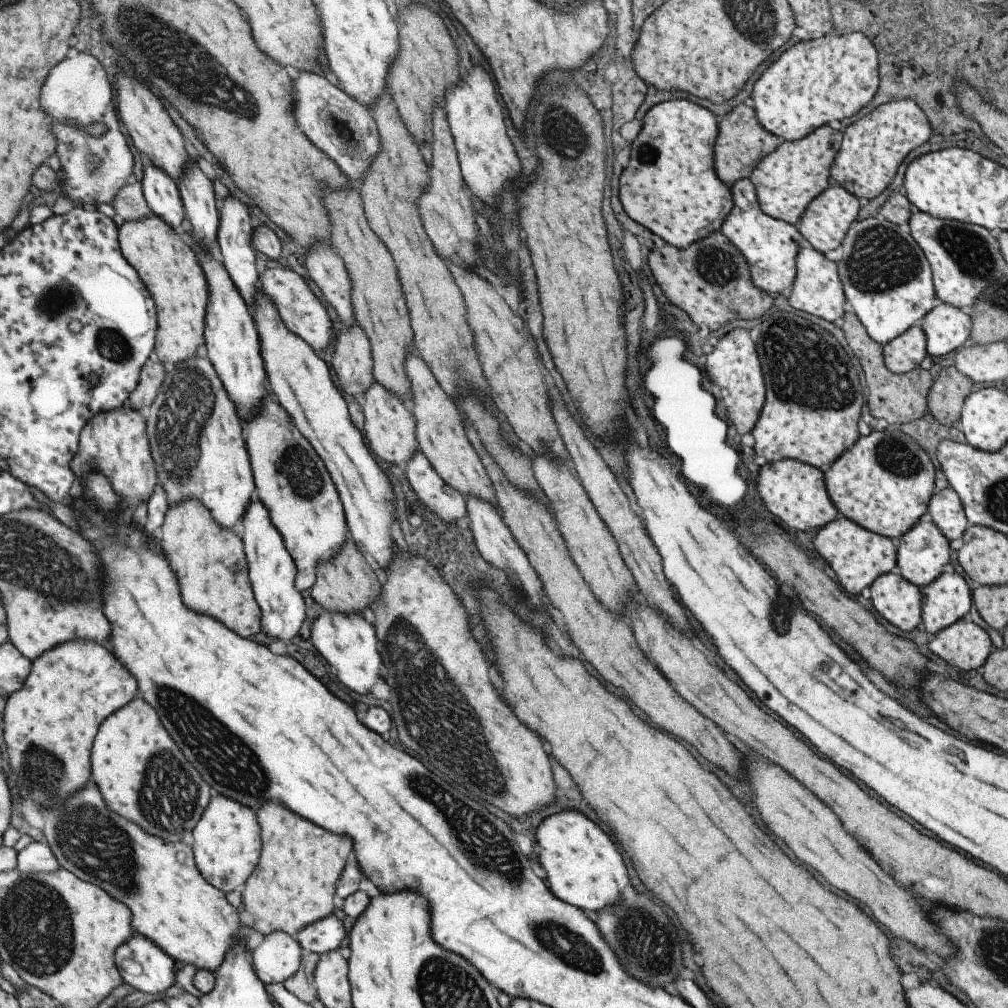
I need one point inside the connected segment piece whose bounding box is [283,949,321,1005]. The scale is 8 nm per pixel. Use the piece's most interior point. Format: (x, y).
(302, 985)

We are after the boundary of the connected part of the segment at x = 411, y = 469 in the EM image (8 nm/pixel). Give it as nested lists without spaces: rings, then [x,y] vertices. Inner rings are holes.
[[[422,451],[416,452],[405,466],[406,476],[414,492],[428,508],[432,508],[438,516],[442,516],[448,522],[458,520],[460,523],[460,520],[467,518],[465,496],[440,478]]]

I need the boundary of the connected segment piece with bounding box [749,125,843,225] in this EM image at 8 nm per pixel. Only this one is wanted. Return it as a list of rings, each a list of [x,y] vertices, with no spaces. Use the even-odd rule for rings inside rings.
[[[824,125],[802,140],[781,142],[772,154],[768,154],[754,167],[754,172],[749,176],[756,188],[762,212],[797,225],[810,202],[833,183],[830,169],[842,141],[842,132]]]

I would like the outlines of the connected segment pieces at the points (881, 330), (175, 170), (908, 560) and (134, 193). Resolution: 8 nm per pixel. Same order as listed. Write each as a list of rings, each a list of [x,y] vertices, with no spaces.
[[[880,214],[856,220],[841,245],[842,258],[837,268],[846,302],[870,338],[884,346],[906,330],[919,326],[938,299],[930,264],[909,226],[894,224]]]
[[[118,76],[116,80],[118,82],[116,82],[117,90],[114,93],[115,105],[122,124],[128,130],[132,144],[138,152],[148,156],[151,164],[162,168],[172,180],[178,180],[184,174],[186,164],[190,162],[191,158],[186,150],[184,136],[174,126],[174,122],[170,120],[170,116],[162,108],[160,100],[144,84],[136,82],[134,78],[126,78],[126,76]]]
[[[918,521],[910,532],[906,532],[900,538],[900,546],[897,549],[897,566],[895,571],[902,575],[914,586],[924,589],[934,582],[940,575],[944,565],[950,562],[949,541],[940,532],[940,529],[930,521]]]
[[[134,179],[118,190],[118,194],[114,196],[110,206],[125,221],[140,220],[140,218],[146,218],[146,216],[153,214],[144,198],[141,182]]]

